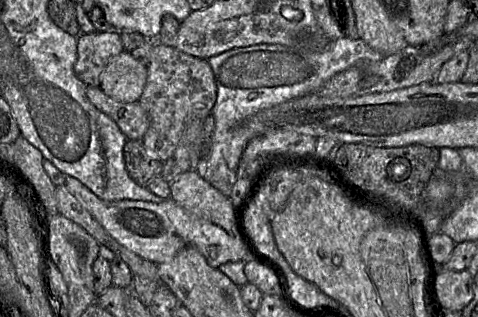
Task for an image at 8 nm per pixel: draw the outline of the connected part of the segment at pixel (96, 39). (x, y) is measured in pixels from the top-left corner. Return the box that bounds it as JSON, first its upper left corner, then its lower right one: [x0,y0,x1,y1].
[76,33,124,86]

